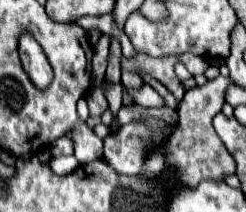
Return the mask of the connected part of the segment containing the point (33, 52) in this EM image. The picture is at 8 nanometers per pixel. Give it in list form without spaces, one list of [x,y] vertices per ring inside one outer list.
[[[24,34],[20,38],[20,58],[22,58],[24,70],[28,72],[30,80],[38,88],[46,88],[52,82],[52,68],[46,60],[42,48],[30,34]]]

